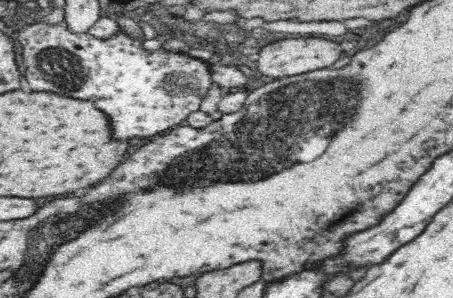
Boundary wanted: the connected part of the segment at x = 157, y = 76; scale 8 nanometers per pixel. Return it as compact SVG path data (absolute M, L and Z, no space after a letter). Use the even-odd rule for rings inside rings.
M40 20L29 22L27 27L19 30L17 41L21 45L23 75L33 91L53 91L65 97L91 99L97 103L97 109L107 113L113 137L115 139L135 139L135 137L157 136L173 125L183 123L187 116L200 109L200 103L211 87L210 64L195 59L188 53L167 51L159 48L153 51L141 48L144 38L131 38L119 30L108 38L97 38L88 31L73 33L65 22L49 25Z

